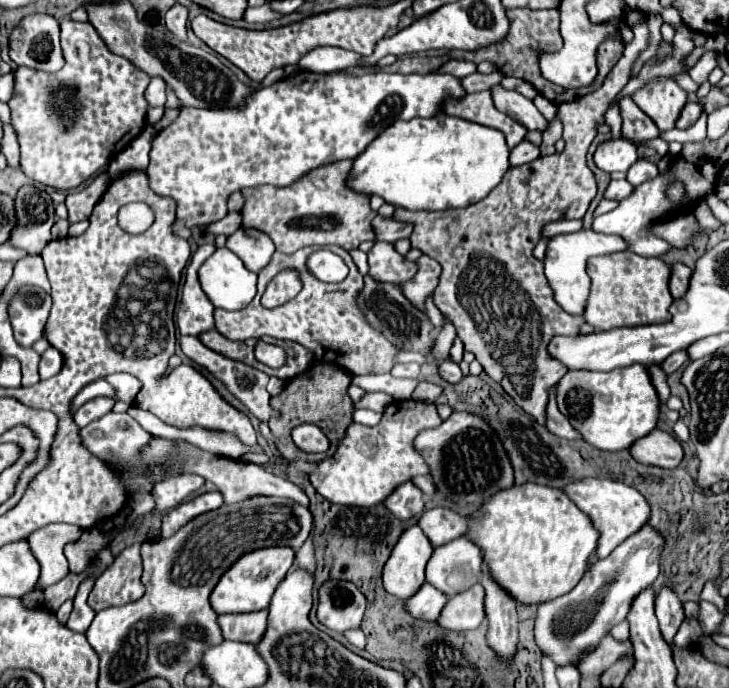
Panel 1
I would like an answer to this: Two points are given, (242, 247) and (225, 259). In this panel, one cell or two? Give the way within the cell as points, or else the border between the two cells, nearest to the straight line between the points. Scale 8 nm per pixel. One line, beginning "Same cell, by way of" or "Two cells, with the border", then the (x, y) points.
Two cells, with the border (226, 247), (242, 260), (244, 266), (250, 272), (255, 272), (257, 275)

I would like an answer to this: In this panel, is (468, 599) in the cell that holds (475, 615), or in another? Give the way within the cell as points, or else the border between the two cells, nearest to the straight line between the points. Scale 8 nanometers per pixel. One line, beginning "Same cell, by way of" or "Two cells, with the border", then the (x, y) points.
Same cell, by way of (469, 607)

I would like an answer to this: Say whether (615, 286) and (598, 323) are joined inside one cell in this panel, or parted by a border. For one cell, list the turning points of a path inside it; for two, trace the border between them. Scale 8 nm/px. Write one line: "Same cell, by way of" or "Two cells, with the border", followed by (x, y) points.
Same cell, by way of (592, 308)

